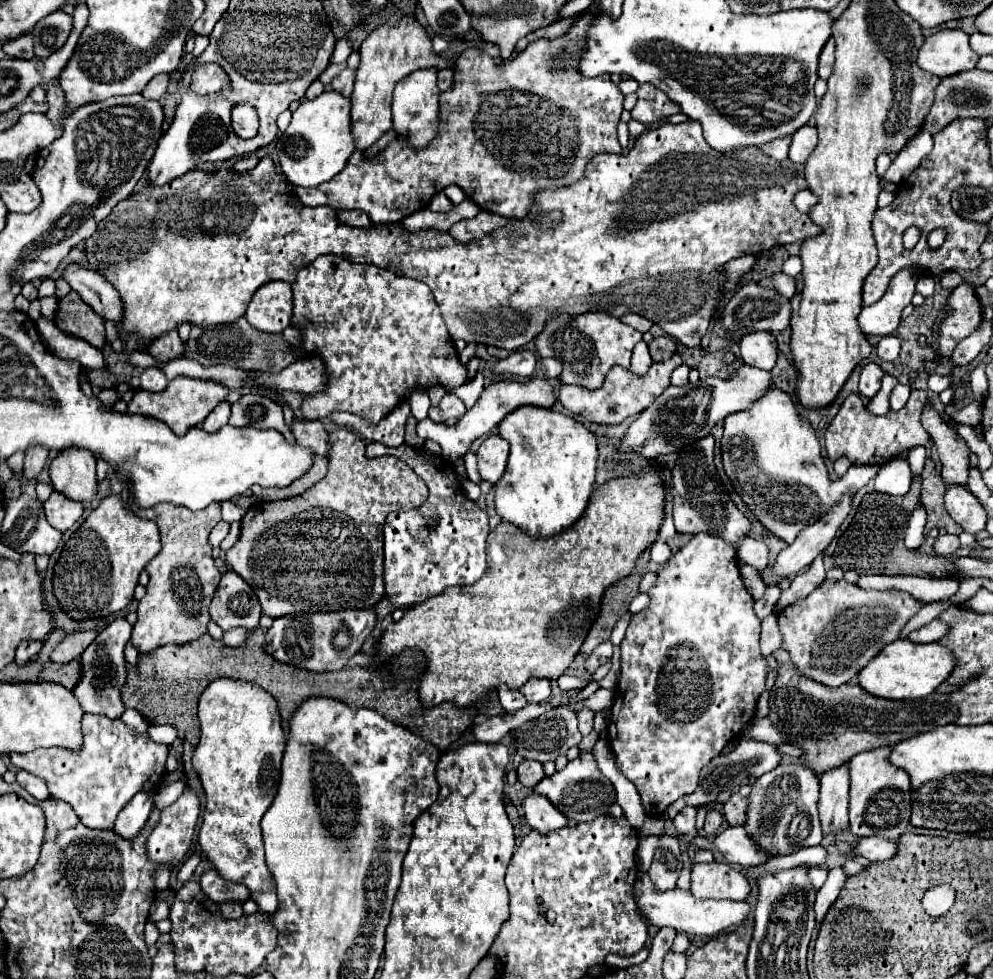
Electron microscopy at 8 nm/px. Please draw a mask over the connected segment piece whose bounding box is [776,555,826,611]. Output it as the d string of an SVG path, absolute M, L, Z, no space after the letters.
M820 555L820 559L816 559L808 571L800 573L800 577L794 577L792 579L792 585L788 591L782 591L778 603L776 603L776 609L782 611L784 607L796 603L798 599L804 599L806 595L810 595L824 579L826 579L826 571L824 571L824 565L822 565L822 559L824 555Z

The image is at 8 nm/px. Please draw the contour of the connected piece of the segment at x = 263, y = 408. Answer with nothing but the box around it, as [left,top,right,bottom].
[230,393,288,433]

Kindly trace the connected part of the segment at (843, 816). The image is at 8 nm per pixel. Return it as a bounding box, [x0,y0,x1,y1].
[818,763,850,835]

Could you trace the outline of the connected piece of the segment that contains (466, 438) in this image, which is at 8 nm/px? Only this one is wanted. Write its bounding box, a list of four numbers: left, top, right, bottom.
[416,377,556,461]

